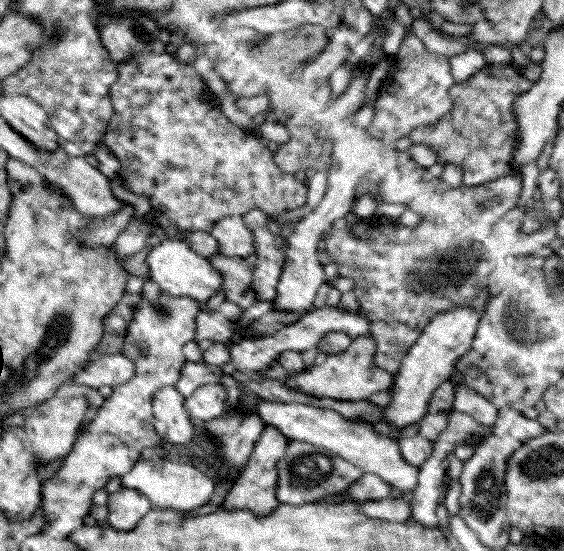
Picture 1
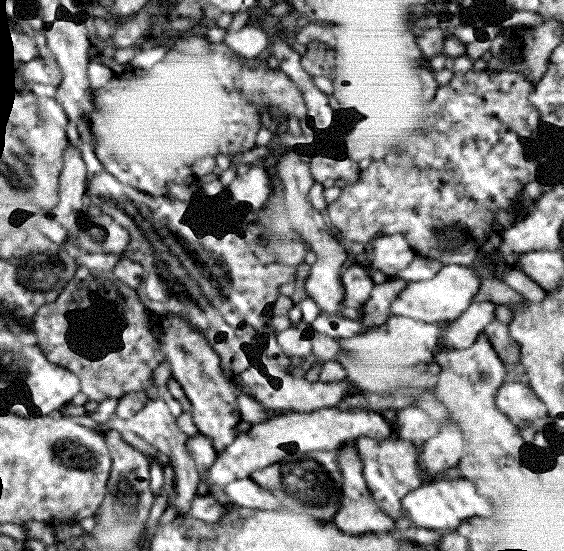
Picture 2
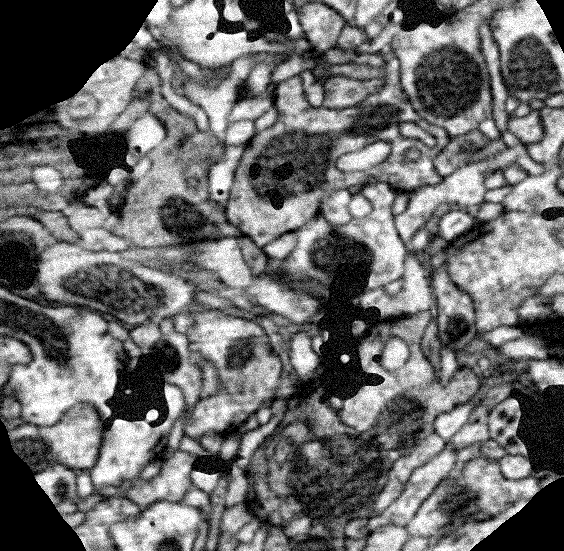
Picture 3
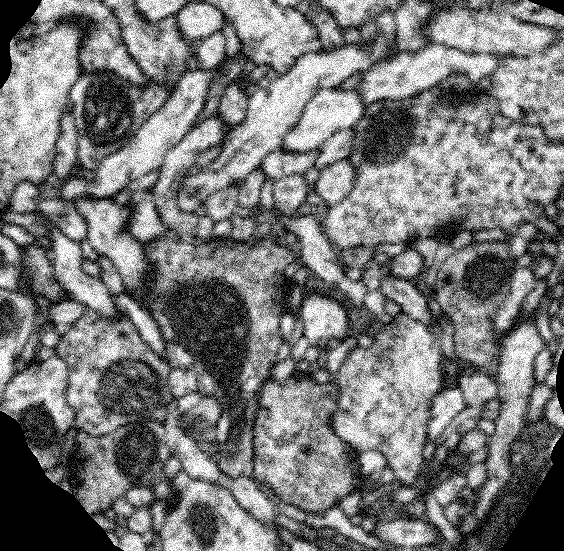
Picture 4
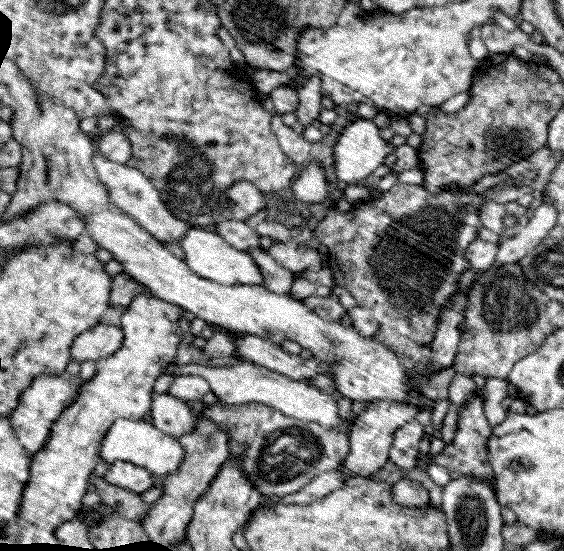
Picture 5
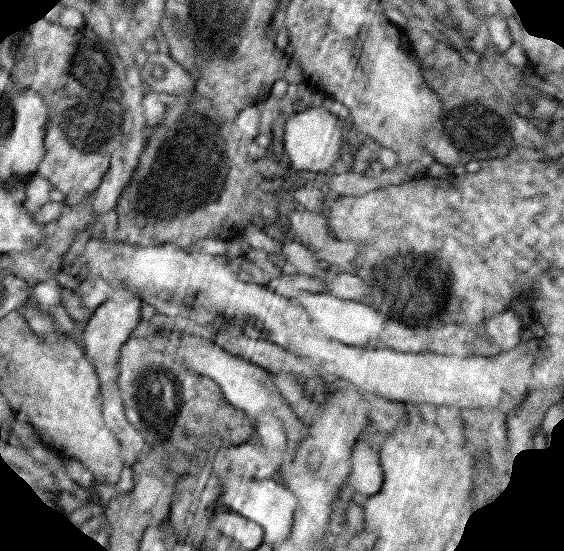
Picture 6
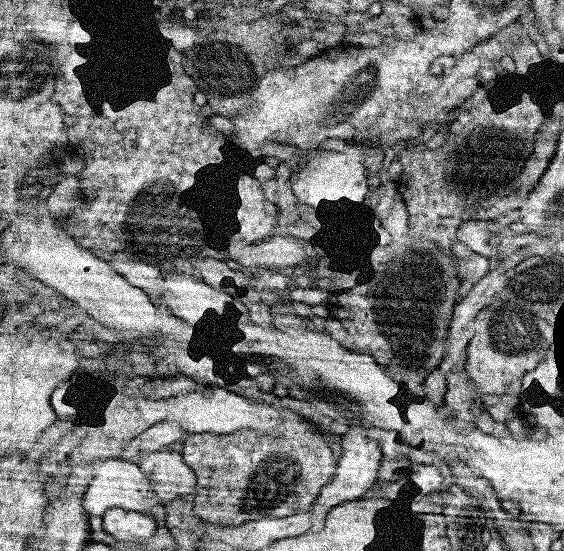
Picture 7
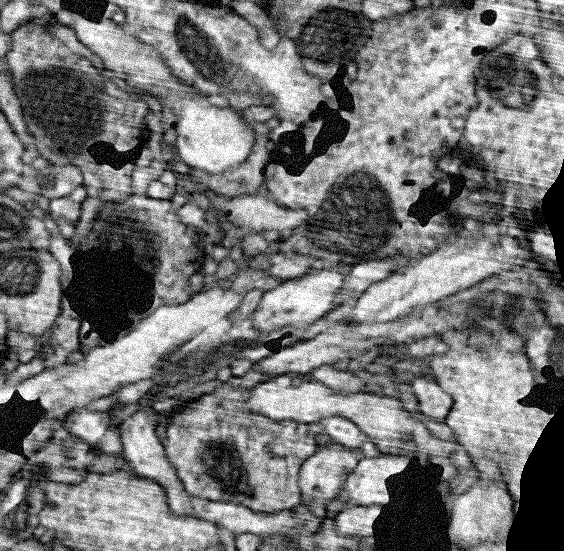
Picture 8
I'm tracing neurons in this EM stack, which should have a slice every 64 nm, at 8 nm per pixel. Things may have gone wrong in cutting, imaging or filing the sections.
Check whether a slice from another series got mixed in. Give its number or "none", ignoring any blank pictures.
3

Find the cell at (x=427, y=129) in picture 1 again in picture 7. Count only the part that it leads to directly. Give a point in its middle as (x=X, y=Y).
(x=489, y=142)

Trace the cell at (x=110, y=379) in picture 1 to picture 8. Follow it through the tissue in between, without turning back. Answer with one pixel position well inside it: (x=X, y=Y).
(x=435, y=404)

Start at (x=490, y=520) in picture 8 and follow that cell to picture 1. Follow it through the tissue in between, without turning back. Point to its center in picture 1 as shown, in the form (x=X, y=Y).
(x=53, y=425)

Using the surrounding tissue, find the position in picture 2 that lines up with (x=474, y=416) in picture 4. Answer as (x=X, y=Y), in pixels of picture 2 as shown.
(x=262, y=11)

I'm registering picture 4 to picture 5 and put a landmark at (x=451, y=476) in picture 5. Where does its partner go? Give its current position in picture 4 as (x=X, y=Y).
(x=21, y=247)

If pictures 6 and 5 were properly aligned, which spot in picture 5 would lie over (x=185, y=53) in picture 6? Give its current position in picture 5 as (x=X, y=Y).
(x=502, y=188)

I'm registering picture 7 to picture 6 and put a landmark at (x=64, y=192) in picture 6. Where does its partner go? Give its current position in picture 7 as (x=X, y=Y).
(x=484, y=393)

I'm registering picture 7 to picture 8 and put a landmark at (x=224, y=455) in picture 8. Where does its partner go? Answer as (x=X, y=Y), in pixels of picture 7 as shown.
(x=273, y=472)

